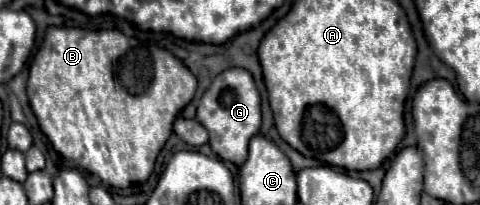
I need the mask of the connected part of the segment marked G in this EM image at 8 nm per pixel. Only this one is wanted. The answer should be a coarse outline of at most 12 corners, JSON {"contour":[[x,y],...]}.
{"contour":[[247,69],[219,73],[197,107],[211,149],[241,165],[261,127]]}

